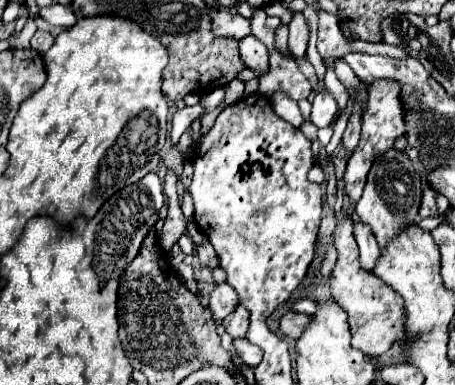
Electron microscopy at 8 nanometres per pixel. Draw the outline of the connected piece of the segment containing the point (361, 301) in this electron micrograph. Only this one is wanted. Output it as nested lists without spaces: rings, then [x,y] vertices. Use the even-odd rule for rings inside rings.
[[[348,221],[336,227],[336,251],[338,261],[332,271],[332,297],[348,313],[348,323],[352,329],[352,347],[360,349],[364,355],[378,357],[390,349],[392,343],[400,341],[400,331],[404,323],[404,307],[400,307],[400,297],[376,275],[364,271],[358,263],[358,247],[352,235],[352,225]]]

